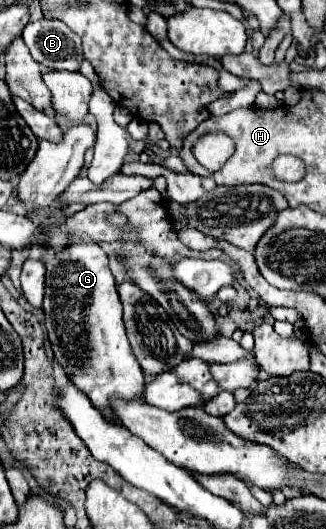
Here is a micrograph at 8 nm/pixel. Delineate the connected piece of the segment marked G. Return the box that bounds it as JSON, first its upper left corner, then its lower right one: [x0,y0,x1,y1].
[41,237,145,419]

